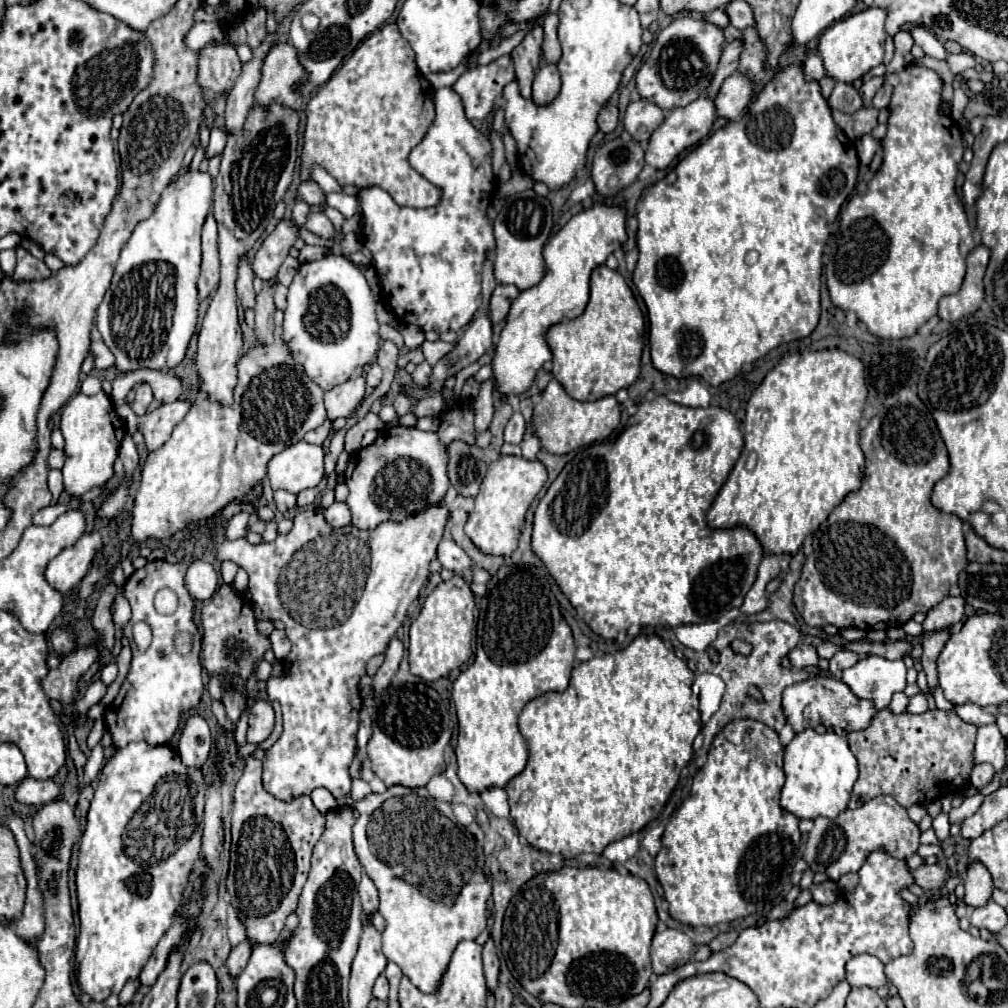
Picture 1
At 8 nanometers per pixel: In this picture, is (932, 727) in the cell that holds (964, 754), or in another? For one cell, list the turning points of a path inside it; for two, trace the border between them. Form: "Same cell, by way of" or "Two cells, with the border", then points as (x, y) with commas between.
Same cell, by way of (959, 744)

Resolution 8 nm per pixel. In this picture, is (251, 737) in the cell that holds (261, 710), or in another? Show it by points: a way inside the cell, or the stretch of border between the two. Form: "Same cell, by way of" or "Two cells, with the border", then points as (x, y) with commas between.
Same cell, by way of (259, 724)

